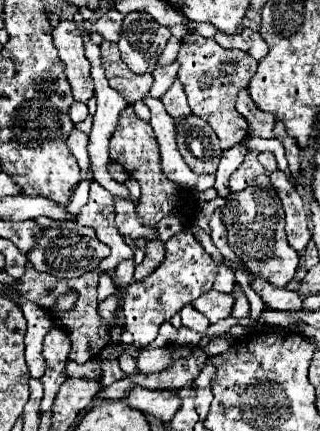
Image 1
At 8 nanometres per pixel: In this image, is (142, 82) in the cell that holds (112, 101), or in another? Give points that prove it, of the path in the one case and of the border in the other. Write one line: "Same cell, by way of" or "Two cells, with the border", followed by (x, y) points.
Two cells, with the border (100, 45), (102, 67), (104, 68), (109, 86), (112, 86), (119, 94), (122, 94), (128, 105)

